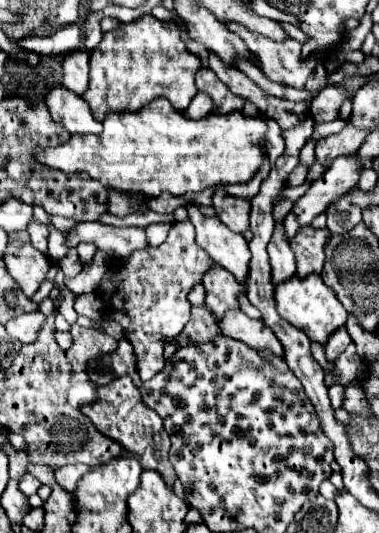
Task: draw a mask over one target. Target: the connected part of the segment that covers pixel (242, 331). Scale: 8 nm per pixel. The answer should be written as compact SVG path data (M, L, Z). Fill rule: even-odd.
M239 308L227 310L219 328L225 336L231 336L233 340L241 340L249 348L271 350L275 356L283 356L283 346L273 334L273 330L265 326L263 320L253 320L247 314L243 314Z

